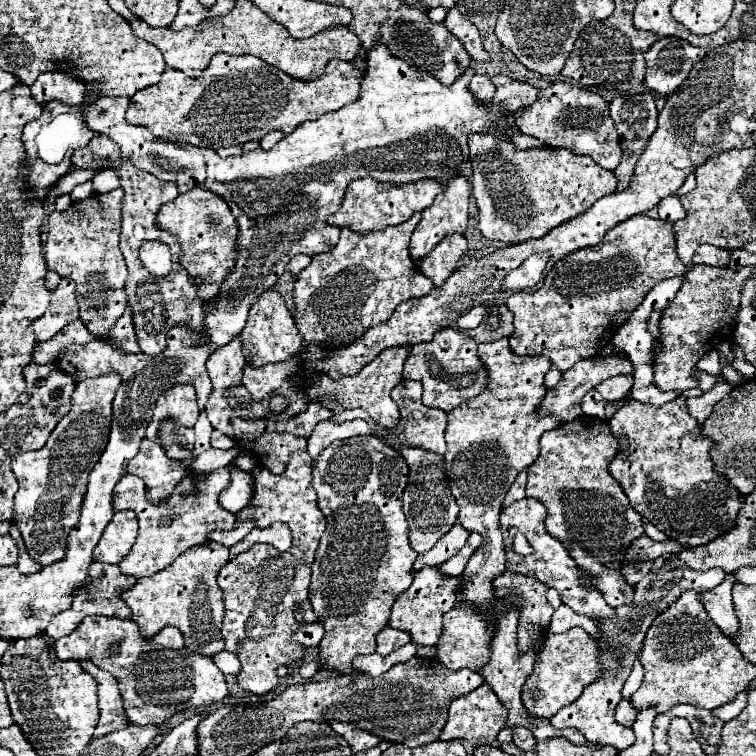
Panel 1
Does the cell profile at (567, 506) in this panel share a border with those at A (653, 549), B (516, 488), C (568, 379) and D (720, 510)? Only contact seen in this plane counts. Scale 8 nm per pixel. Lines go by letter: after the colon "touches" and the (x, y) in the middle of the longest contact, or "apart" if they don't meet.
A: touches (623, 559)
B: touches (526, 482)
C: touches (570, 420)
D: touches (623, 490)

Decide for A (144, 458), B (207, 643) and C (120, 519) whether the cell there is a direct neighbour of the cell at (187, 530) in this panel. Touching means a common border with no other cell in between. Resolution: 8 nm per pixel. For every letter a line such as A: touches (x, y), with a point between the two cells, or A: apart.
A: touches (147, 489)
B: touches (174, 560)
C: touches (137, 531)

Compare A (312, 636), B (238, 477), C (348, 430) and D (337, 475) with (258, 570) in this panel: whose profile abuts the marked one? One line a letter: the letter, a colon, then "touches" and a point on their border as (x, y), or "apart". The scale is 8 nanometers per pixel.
A: touches (296, 640)
B: touches (251, 497)
C: touches (309, 454)
D: touches (318, 542)

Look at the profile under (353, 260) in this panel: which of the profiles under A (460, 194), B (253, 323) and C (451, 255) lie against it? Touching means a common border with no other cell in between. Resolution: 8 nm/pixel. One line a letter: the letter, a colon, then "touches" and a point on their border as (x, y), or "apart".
A: touches (410, 238)
B: touches (297, 328)
C: touches (425, 275)

